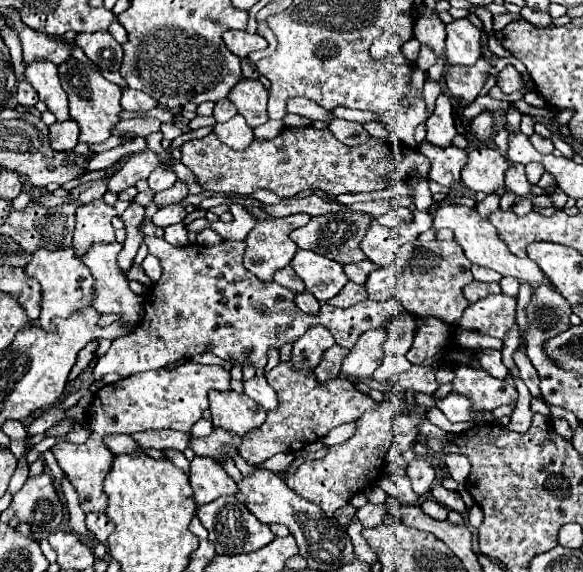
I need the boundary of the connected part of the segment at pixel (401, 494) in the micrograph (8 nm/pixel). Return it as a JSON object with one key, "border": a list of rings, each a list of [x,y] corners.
{"border":[[[405,474],[387,476],[387,478],[379,480],[377,484],[379,484],[379,488],[383,488],[387,492],[387,496],[397,498],[401,504],[409,506],[409,504],[417,504],[419,502],[419,496],[413,492],[411,480]]]}

